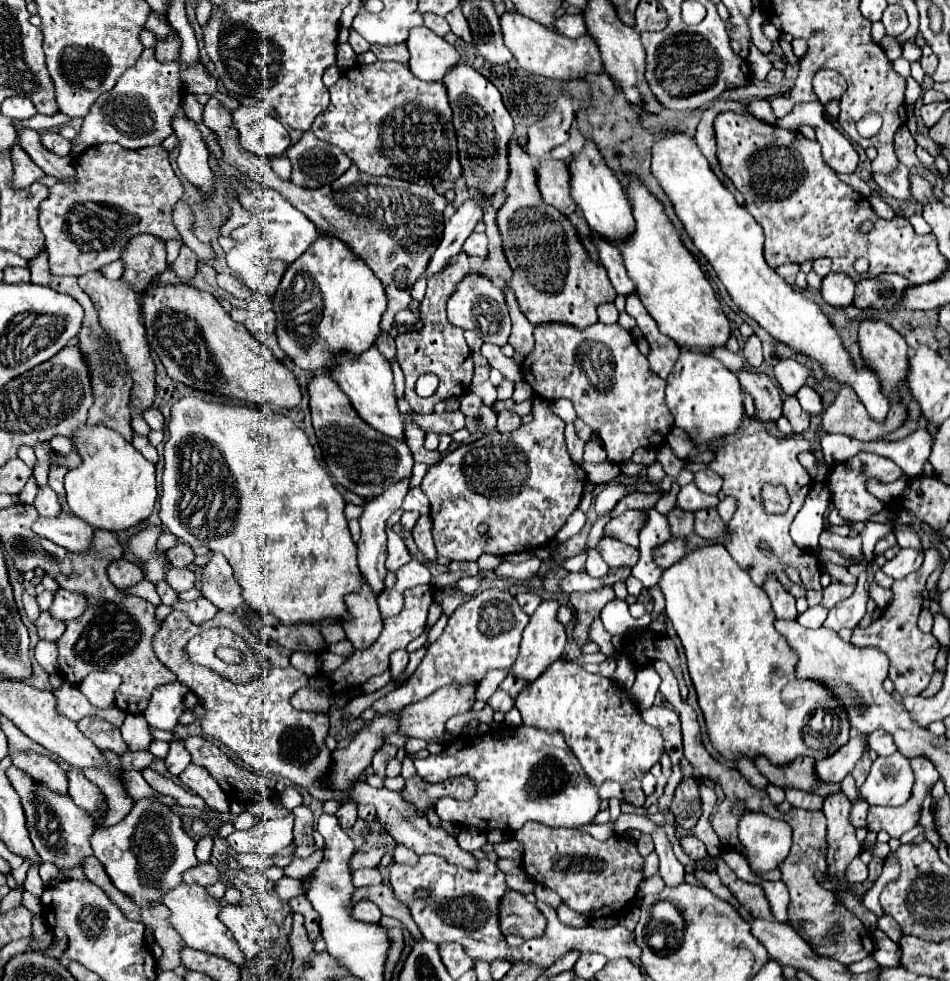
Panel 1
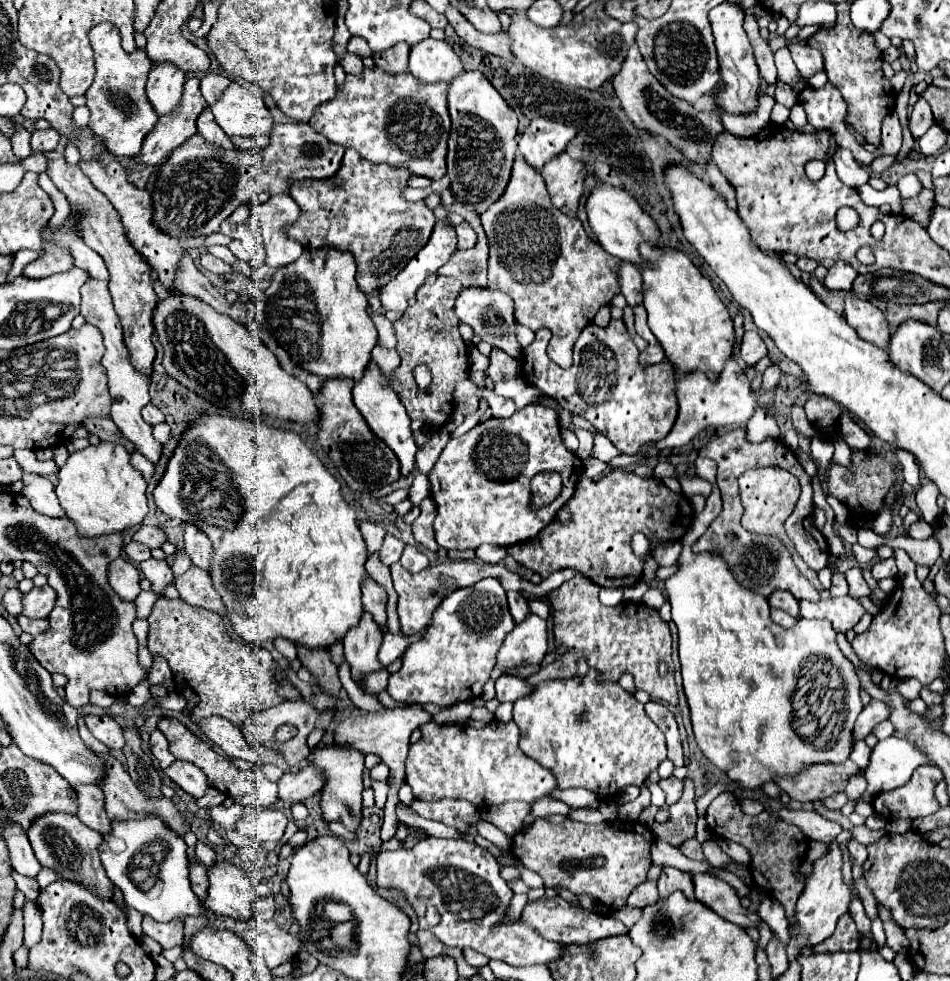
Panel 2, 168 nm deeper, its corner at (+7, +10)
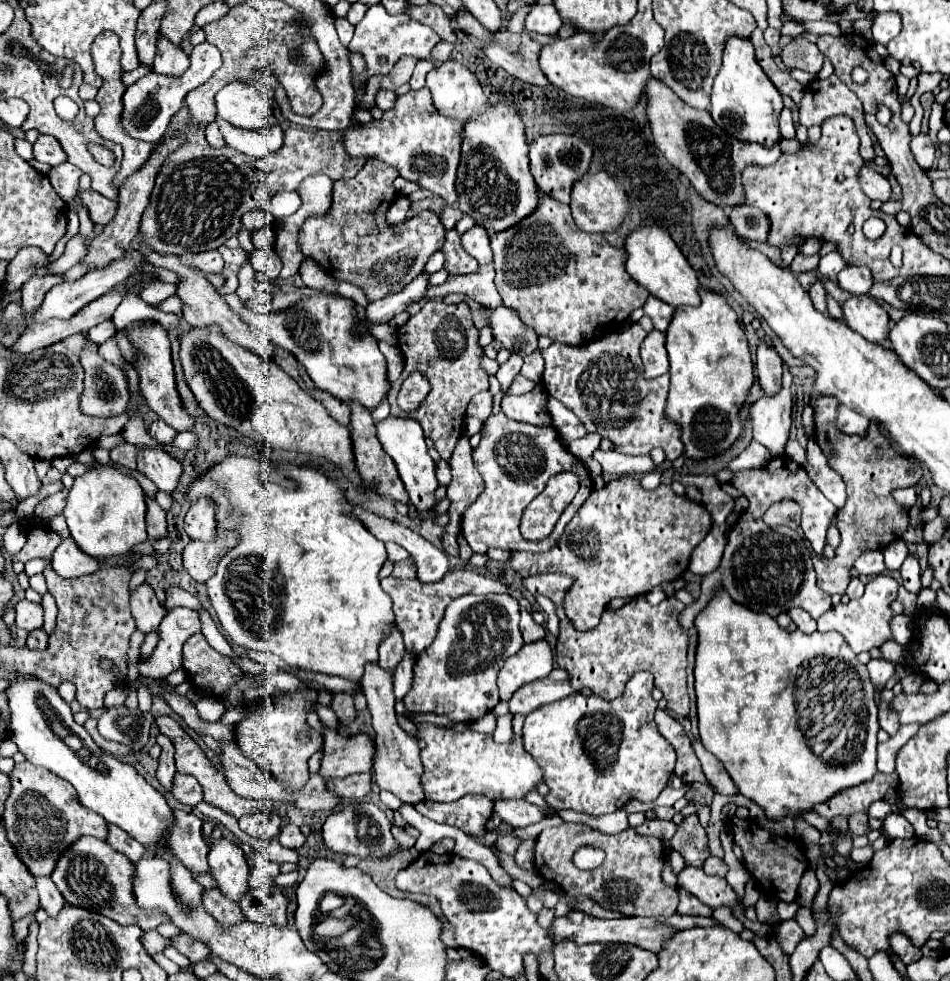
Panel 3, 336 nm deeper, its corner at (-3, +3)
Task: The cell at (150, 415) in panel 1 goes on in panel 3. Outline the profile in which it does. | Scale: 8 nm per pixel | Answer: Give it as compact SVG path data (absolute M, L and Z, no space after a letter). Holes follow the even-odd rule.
M158 419L158 421L154 421L154 423L150 425L150 435L152 435L152 439L156 439L158 443L166 445L166 443L172 443L172 441L174 441L176 431L174 431L170 425L166 425L166 423L162 423L162 421Z

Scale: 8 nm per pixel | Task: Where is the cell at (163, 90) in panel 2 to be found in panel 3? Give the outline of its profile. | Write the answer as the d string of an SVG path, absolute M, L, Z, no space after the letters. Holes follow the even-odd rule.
M158 33L158 51L154 59L154 71L164 75L180 75L190 65L190 57L180 45L170 43L162 33Z

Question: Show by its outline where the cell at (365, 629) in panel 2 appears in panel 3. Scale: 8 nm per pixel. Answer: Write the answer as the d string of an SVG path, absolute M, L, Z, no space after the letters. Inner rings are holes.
M366 665L364 677L362 677L362 689L368 701L368 711L372 713L372 727L376 731L376 755L374 755L374 779L380 789L386 789L394 793L404 803L420 803L424 799L424 789L420 783L420 777L424 773L422 761L420 761L420 747L414 737L410 737L406 731L400 729L396 711L394 711L394 691L392 691L392 677L386 675L378 665Z

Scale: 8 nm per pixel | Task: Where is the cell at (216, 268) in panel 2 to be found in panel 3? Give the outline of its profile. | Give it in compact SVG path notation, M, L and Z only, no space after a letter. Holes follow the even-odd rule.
M204 251L204 253L194 255L194 259L192 259L190 265L194 269L202 271L202 273L220 273L224 261L222 261L220 251Z

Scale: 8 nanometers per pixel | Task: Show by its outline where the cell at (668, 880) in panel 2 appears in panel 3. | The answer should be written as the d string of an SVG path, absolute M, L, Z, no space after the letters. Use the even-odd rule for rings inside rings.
M678 887L678 891L680 891L680 905L678 905L680 915L706 915L706 917L712 915L712 909L708 909L702 901L694 899L694 895L682 891L680 887Z

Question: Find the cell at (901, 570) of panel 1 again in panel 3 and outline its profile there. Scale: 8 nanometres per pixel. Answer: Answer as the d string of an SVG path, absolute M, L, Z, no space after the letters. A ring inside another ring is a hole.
M878 575L878 577L870 579L866 583L866 593L860 599L850 599L848 603L838 603L830 611L826 611L818 619L818 631L820 633L838 631L848 641L848 645L852 647L854 653L870 651L874 647L882 647L886 641L894 641L892 629L890 629L890 621L892 621L894 613L890 609L890 603L896 599L898 587L900 587L898 581L888 575Z

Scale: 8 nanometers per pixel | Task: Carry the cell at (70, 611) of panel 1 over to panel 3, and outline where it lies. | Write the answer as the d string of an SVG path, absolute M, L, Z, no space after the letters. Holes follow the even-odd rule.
M22 599L14 605L14 609L16 609L16 625L20 629L34 631L34 629L42 627L42 623L44 623L42 605L36 605L36 603L30 603L28 599Z

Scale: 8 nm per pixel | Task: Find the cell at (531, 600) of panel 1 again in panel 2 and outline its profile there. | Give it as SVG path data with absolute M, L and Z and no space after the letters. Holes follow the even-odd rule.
M508 592L508 606L510 606L510 614L514 618L514 622L524 620L524 616L528 616L528 600L520 594L520 592Z

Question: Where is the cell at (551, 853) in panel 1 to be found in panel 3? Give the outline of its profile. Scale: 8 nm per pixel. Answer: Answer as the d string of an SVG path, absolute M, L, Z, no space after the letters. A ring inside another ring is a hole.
M560 823L556 827L544 829L536 839L536 871L548 881L558 885L570 895L582 893L594 899L602 909L618 911L628 917L672 917L678 907L678 889L662 881L660 871L664 865L664 847L658 837L638 835L632 827L616 833L604 835L590 829L584 823ZM592 845L606 853L602 867L594 871L580 871L572 863L572 855L578 847Z

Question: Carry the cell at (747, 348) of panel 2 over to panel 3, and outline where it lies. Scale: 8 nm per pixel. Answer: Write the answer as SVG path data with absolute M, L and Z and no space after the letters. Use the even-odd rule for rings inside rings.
M762 328L757 330L757 334L760 337L760 347L756 355L758 379L766 395L776 395L782 389L782 359L772 347L766 347Z

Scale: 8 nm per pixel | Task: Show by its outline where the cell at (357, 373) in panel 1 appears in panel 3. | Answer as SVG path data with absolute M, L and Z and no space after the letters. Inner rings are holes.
M388 417L386 421L382 421L378 427L378 439L384 447L384 451L394 459L400 479L410 495L410 503L420 511L420 513L432 513L438 505L438 499L434 495L436 487L438 487L438 479L434 475L436 463L434 459L428 455L428 447L424 443L424 435L422 435L422 427L416 421L410 419L394 419Z

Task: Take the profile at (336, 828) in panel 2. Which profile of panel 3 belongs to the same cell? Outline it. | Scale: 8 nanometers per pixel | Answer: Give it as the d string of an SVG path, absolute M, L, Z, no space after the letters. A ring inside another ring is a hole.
M393 826L393 836L398 841L401 849L410 849L414 847L416 840L407 835L401 827Z

